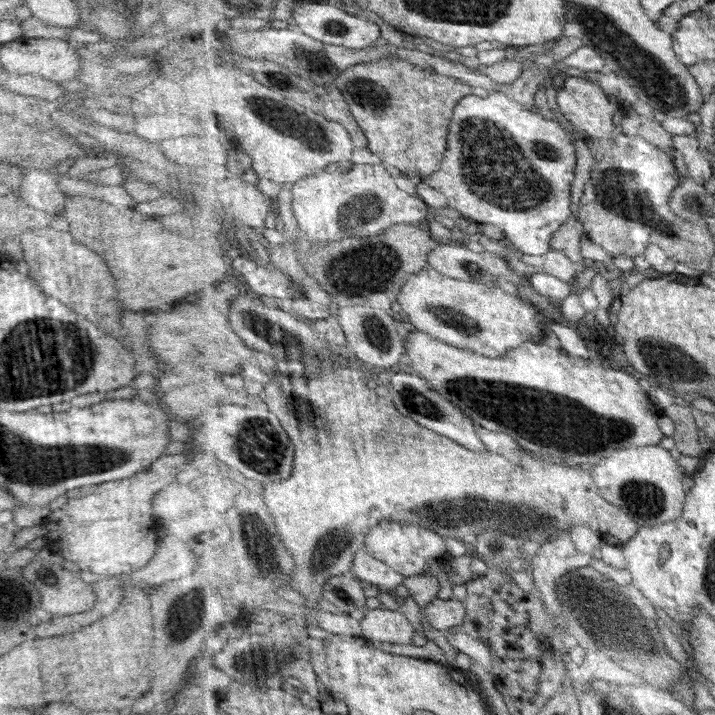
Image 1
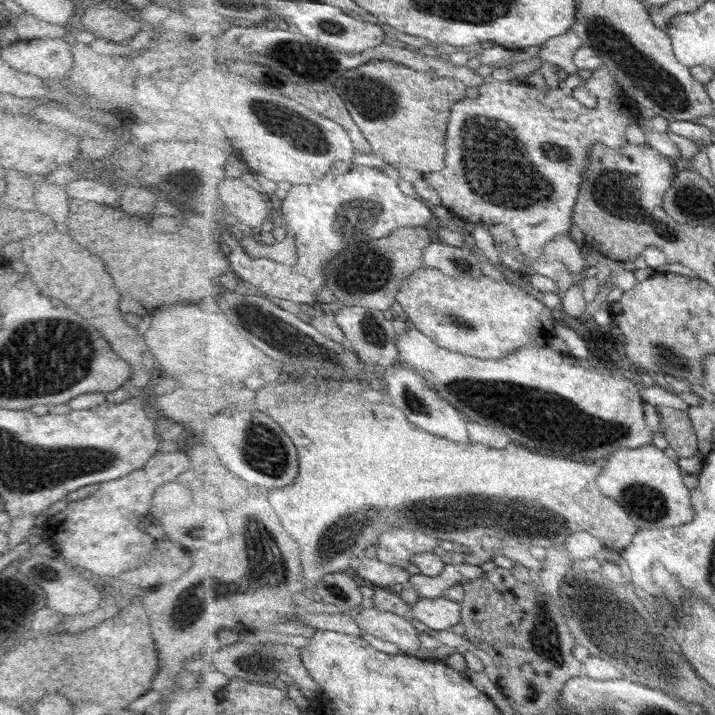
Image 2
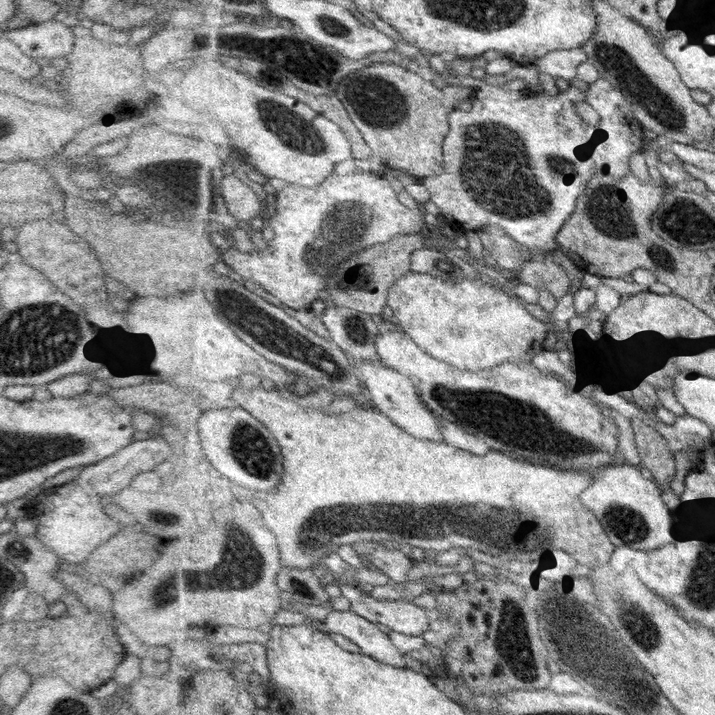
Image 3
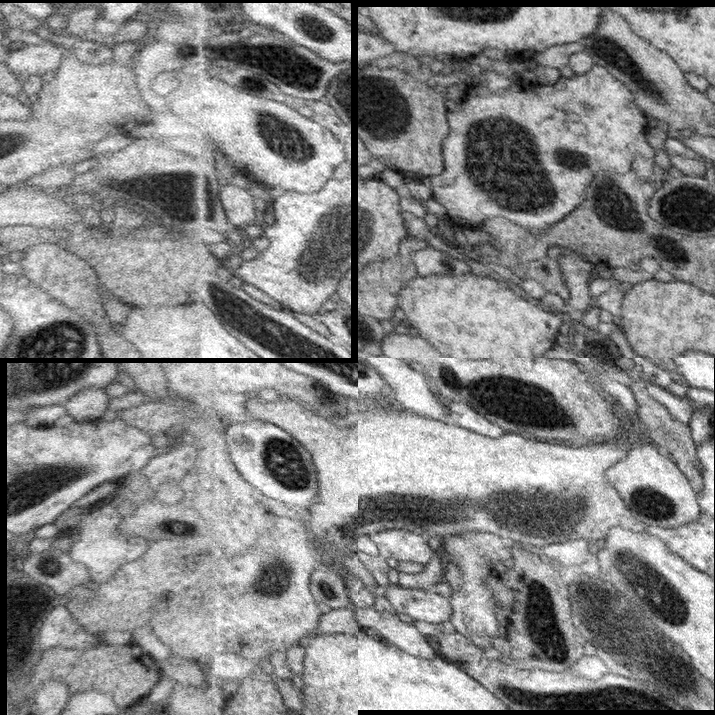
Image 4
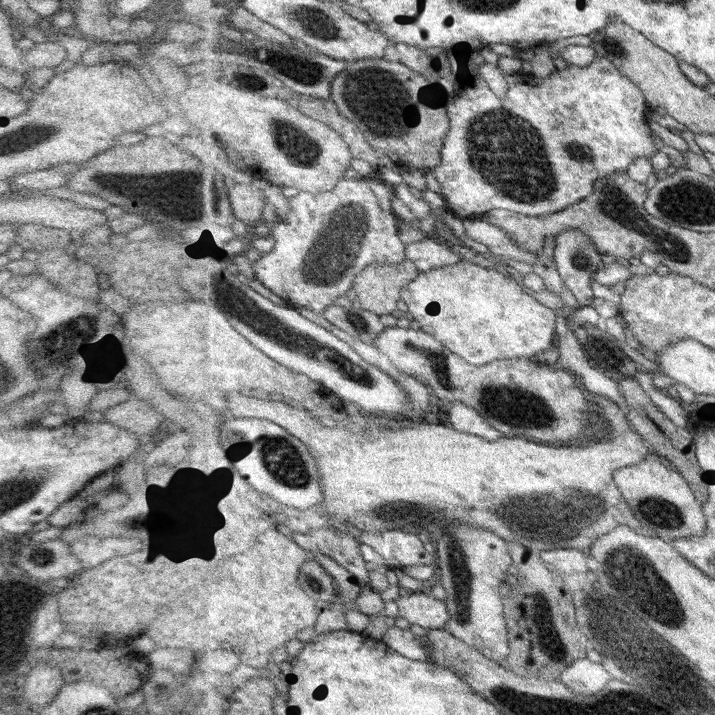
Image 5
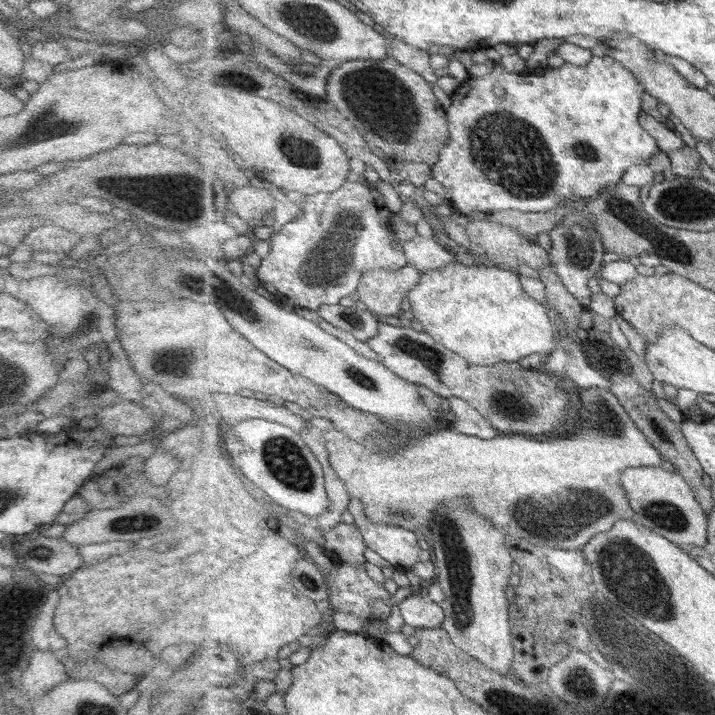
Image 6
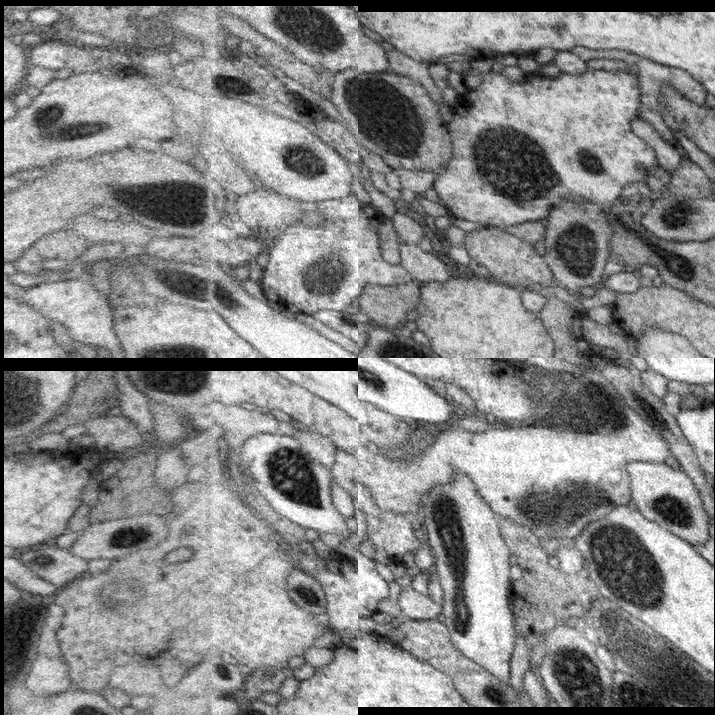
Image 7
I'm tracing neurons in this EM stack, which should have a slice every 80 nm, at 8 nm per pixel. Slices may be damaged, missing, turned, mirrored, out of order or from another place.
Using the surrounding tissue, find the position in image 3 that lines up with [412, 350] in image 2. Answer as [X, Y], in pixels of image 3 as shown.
[398, 355]

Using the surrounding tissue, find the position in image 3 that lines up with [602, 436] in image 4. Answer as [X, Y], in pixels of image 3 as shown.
[585, 457]

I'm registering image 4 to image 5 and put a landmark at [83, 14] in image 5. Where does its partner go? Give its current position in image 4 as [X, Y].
[76, 17]

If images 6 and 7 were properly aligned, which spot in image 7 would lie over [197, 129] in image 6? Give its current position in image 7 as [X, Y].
[200, 134]

